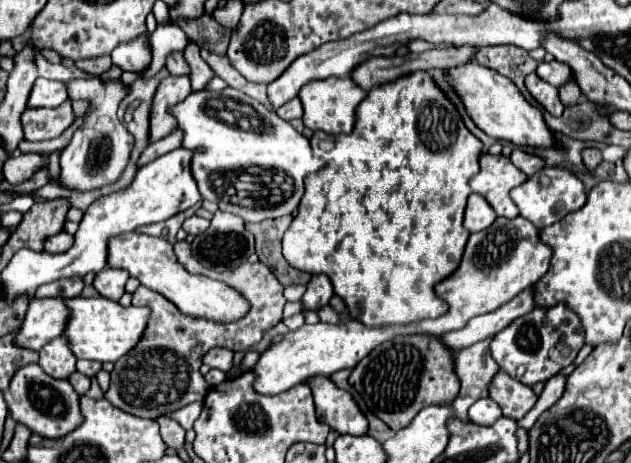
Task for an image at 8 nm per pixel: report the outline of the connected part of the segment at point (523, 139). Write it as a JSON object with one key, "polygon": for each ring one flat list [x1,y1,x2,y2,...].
{"polygon":[[467,63,467,65,455,67,451,69,449,75,451,75,455,91,461,95,465,103,469,117,489,137,509,141,513,145,535,147,535,149,557,147,555,135,545,125,541,111,535,105,525,101,525,97,521,95,515,83,509,83,509,79,505,79,503,75,497,75,497,71,489,71,481,67,479,63]]}

